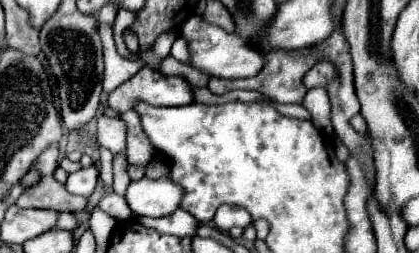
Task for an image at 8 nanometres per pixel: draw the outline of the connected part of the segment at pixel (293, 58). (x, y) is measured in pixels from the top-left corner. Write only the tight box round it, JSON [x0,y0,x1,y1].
[209,53,315,103]

